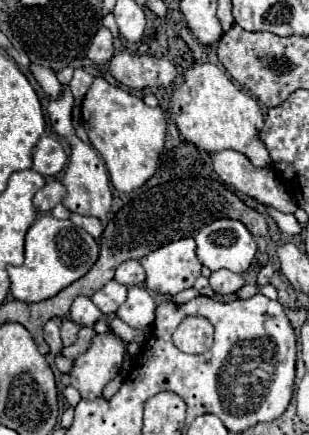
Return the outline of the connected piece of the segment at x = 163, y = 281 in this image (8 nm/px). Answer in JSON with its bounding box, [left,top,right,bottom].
[140,237,202,295]

